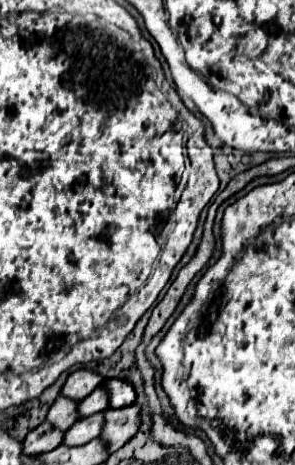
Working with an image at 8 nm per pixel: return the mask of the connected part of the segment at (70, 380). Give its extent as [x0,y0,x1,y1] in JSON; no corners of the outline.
[61,369,103,401]

